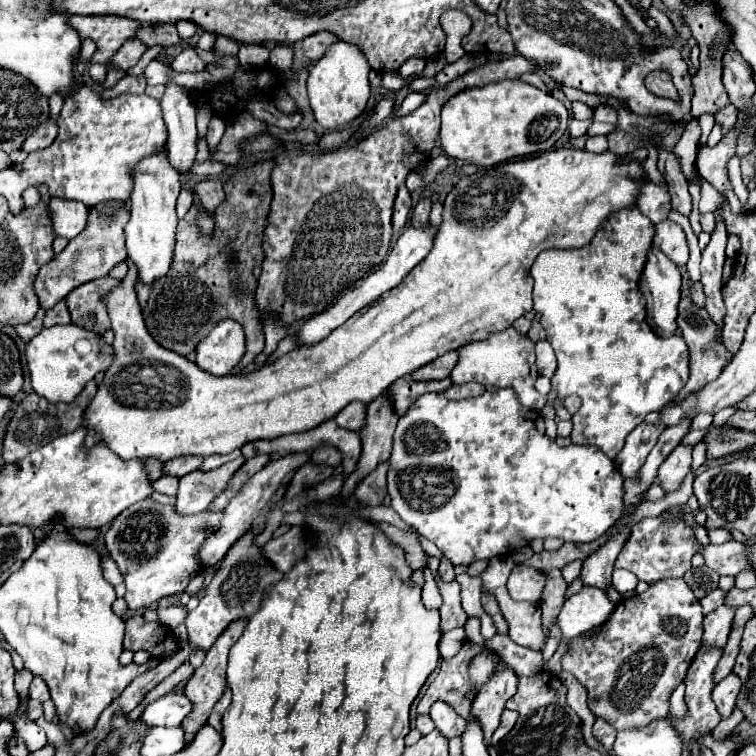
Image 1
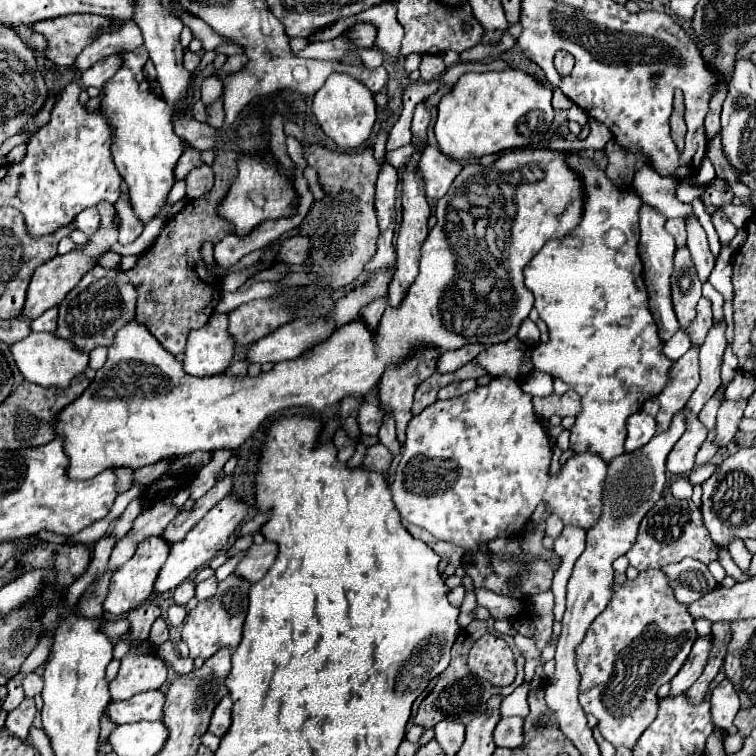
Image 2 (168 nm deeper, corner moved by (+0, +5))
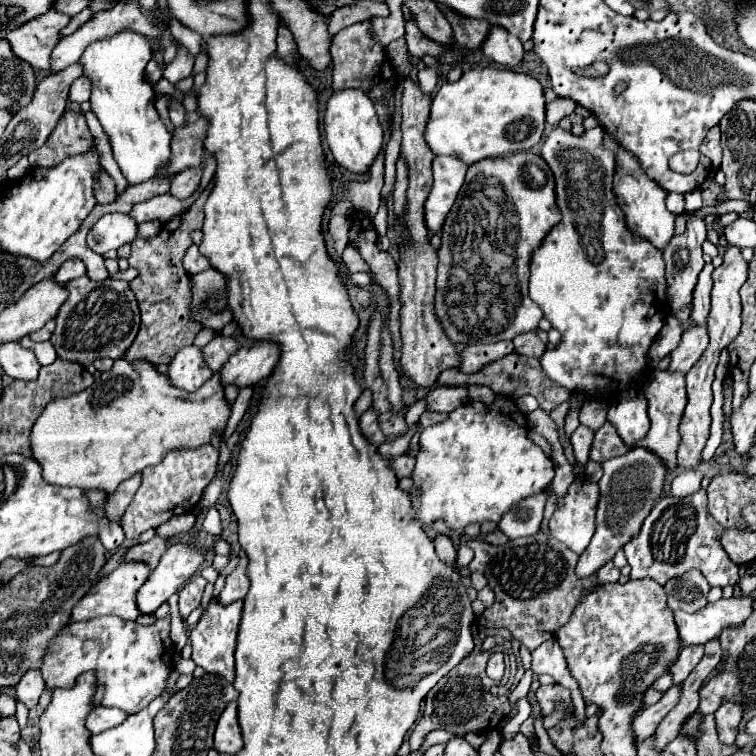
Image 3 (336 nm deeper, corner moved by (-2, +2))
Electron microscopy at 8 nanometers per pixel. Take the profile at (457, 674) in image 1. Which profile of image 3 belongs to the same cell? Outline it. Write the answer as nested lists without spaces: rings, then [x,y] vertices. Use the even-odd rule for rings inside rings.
[[[475,624],[473,636],[475,636],[473,654],[467,660],[463,660],[457,668],[453,668],[447,676],[443,676],[443,680],[439,680],[439,684],[427,694],[423,718],[421,718],[421,722],[417,722],[417,726],[413,728],[413,732],[409,736],[411,752],[417,752],[423,746],[425,736],[431,730],[449,730],[449,732],[457,732],[457,734],[465,734],[469,730],[493,730],[511,712],[511,704],[509,704],[507,696],[491,696],[491,692],[489,692],[491,684],[485,676],[487,654],[479,650],[481,642],[487,636],[487,630],[481,628],[479,624]]]

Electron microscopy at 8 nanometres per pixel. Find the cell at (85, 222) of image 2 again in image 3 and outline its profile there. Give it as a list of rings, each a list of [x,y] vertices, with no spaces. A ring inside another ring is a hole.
[[[103,214],[87,234],[87,248],[97,254],[117,250],[137,238],[137,222],[129,214]]]

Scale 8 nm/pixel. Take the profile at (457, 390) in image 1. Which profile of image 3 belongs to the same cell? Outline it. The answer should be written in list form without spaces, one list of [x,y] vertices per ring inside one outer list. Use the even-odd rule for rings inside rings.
[[[435,386],[427,396],[427,410],[431,412],[453,412],[455,408],[467,404],[467,390],[465,388],[445,388]]]

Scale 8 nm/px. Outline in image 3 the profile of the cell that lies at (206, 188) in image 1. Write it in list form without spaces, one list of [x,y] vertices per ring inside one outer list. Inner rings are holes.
[[[185,168],[183,172],[173,176],[169,194],[173,194],[175,198],[189,198],[199,186],[199,180],[201,180],[201,168]]]

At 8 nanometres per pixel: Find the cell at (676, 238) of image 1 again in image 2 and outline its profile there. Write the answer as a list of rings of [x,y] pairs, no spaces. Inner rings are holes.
[[[667,219],[665,229],[673,235],[673,239],[675,239],[677,247],[685,247],[687,233],[685,233],[685,221],[683,221],[683,219]]]

